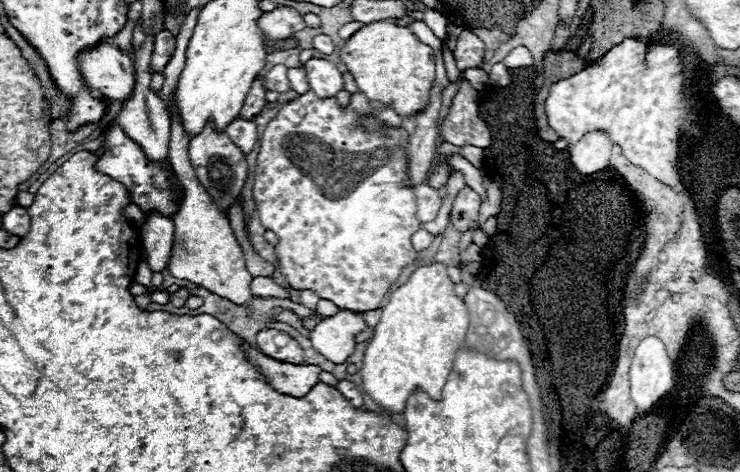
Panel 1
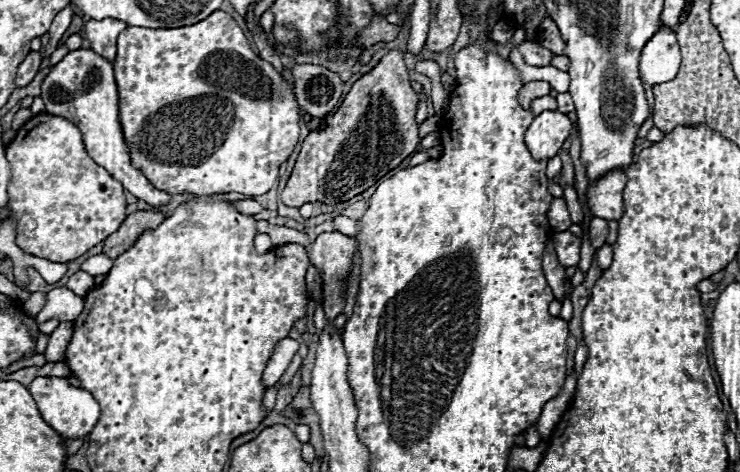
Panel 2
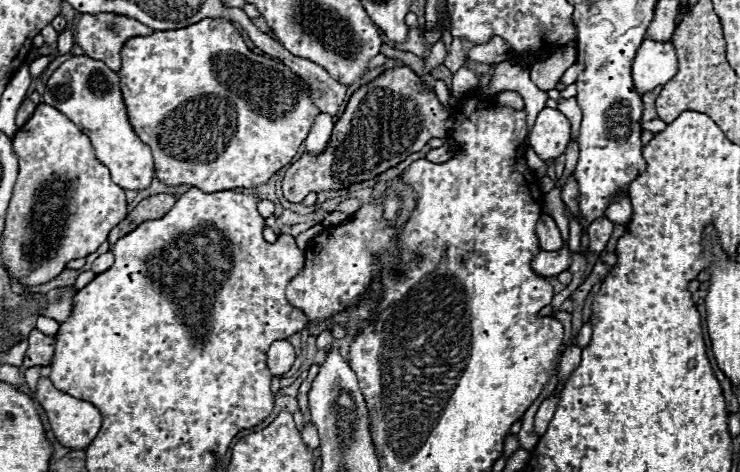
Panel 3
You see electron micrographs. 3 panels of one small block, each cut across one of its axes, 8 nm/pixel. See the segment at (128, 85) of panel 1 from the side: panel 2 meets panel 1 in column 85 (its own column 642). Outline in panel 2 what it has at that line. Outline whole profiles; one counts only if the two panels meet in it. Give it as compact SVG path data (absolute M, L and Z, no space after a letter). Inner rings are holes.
M662 26L644 46L640 56L640 78L654 86L668 82L680 68L680 46L674 28Z

